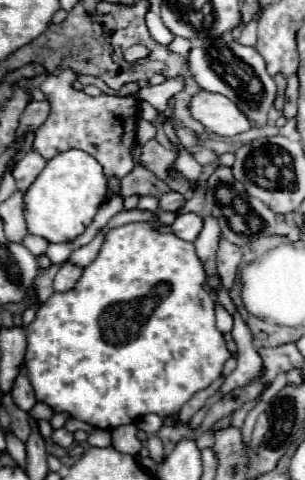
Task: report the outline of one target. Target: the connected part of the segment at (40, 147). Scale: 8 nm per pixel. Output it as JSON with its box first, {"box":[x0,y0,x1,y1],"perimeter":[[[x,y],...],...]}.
{"box":[33,70,183,176],"perimeter":[[[63,70],[55,76],[47,76],[47,80],[41,84],[41,92],[47,96],[47,102],[51,104],[49,118],[39,126],[33,140],[33,150],[39,152],[45,160],[51,160],[59,152],[77,148],[83,152],[89,152],[105,170],[105,176],[127,176],[133,168],[133,156],[131,150],[135,146],[135,128],[137,128],[137,116],[139,116],[139,104],[149,102],[155,108],[167,108],[167,100],[183,90],[183,80],[165,80],[159,86],[147,86],[141,88],[137,94],[131,96],[87,96],[83,92],[77,92],[71,88],[71,84],[77,80],[75,72]]]}

